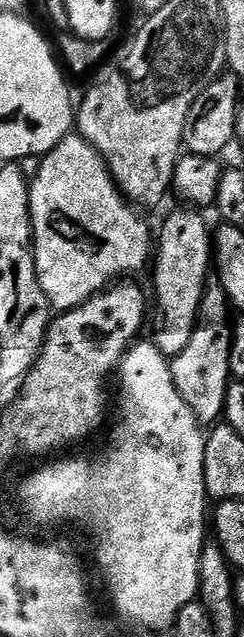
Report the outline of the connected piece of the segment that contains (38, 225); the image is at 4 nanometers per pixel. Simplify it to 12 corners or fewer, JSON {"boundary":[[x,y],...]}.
{"boundary":[[70,132],[30,178],[53,311],[150,262],[154,234]]}

